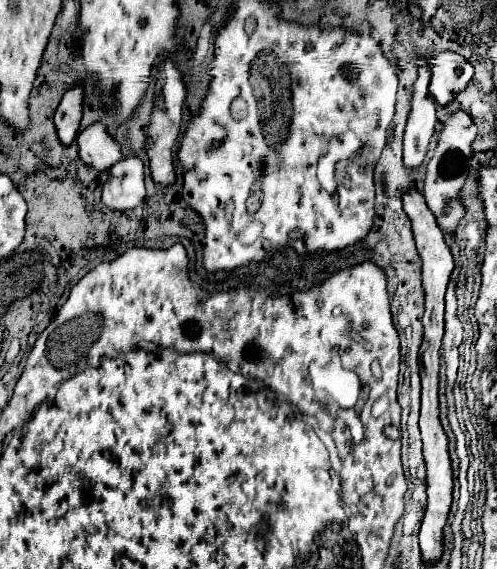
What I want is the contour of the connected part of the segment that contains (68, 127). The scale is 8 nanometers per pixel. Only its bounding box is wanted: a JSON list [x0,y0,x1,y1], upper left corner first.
[55,87,83,147]

